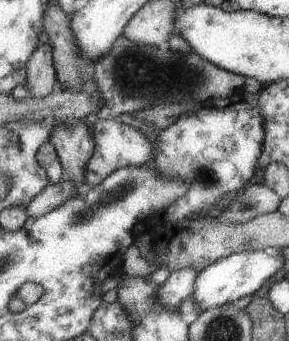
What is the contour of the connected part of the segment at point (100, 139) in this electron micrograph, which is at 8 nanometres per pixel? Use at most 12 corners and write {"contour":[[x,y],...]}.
{"contour":[[115,118],[94,124],[85,165],[93,186],[154,159],[142,131]]}

